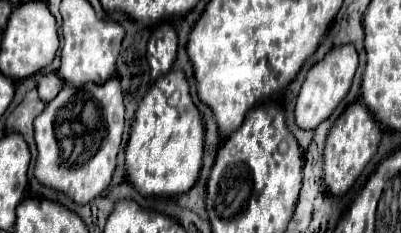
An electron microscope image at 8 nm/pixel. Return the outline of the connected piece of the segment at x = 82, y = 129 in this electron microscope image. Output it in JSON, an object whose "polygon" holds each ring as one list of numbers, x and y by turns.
{"polygon":[[116,77,102,85,64,85,54,101,34,119,34,141,38,149,34,175,54,191,64,193,78,205,90,203,112,181,116,155,124,131,124,103]]}

